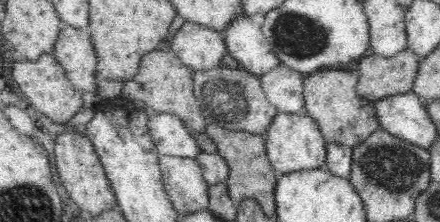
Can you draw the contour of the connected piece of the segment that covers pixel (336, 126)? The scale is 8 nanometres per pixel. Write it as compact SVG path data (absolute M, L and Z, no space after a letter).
M318 70L303 79L304 111L318 122L318 129L328 142L334 141L353 148L381 129L372 102L356 92L358 81L359 77L355 77L354 72L346 70Z

